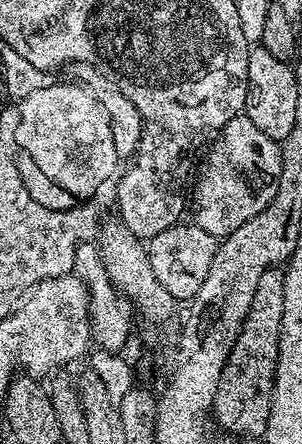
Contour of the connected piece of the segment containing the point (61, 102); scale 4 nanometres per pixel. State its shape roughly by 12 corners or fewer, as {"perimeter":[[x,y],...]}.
{"perimeter":[[78,82],[22,107],[46,181],[90,195],[114,167],[106,115]]}

